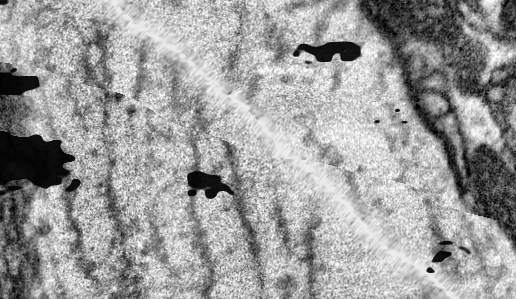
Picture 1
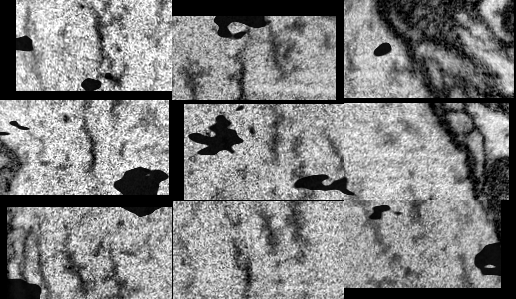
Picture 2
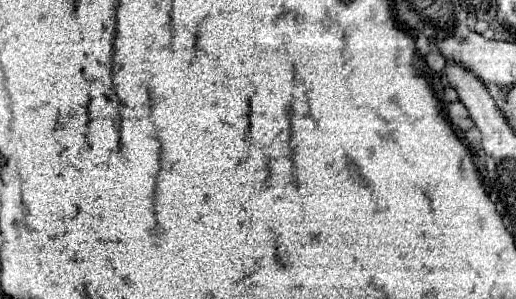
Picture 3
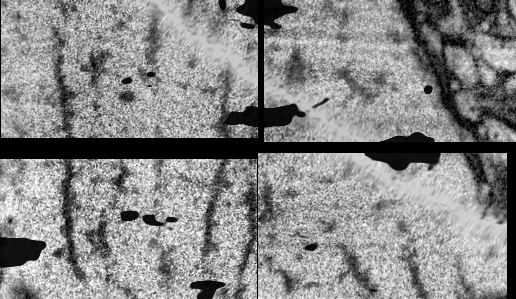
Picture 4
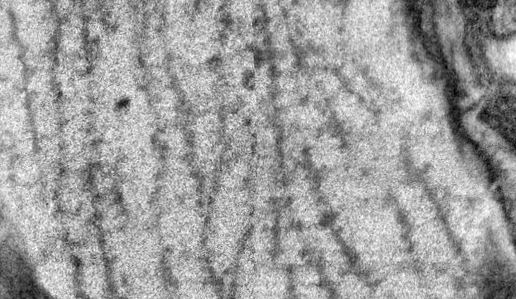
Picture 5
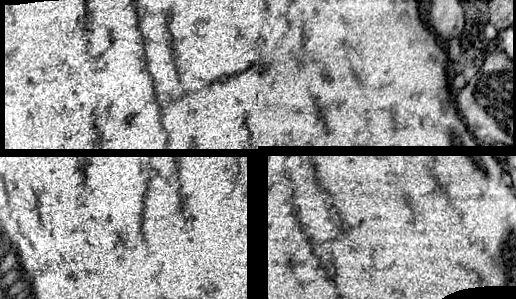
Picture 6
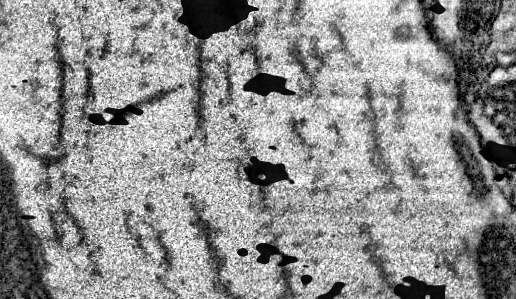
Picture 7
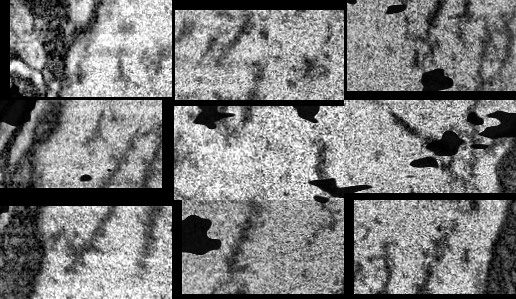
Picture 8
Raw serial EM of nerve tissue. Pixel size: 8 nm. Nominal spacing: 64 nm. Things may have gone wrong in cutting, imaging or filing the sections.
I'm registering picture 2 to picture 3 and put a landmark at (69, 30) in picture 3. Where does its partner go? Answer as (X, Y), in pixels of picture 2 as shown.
(78, 11)

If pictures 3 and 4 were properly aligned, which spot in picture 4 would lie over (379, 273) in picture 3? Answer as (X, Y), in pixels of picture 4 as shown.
(373, 277)

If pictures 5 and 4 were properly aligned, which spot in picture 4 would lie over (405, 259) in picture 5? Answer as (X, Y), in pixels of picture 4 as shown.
(403, 267)

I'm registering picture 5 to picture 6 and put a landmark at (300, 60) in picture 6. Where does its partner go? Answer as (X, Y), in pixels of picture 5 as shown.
(298, 48)

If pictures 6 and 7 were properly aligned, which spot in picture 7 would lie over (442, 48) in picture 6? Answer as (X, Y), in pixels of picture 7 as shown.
(446, 64)

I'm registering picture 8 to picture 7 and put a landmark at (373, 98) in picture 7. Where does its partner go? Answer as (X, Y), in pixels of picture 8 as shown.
(147, 92)

